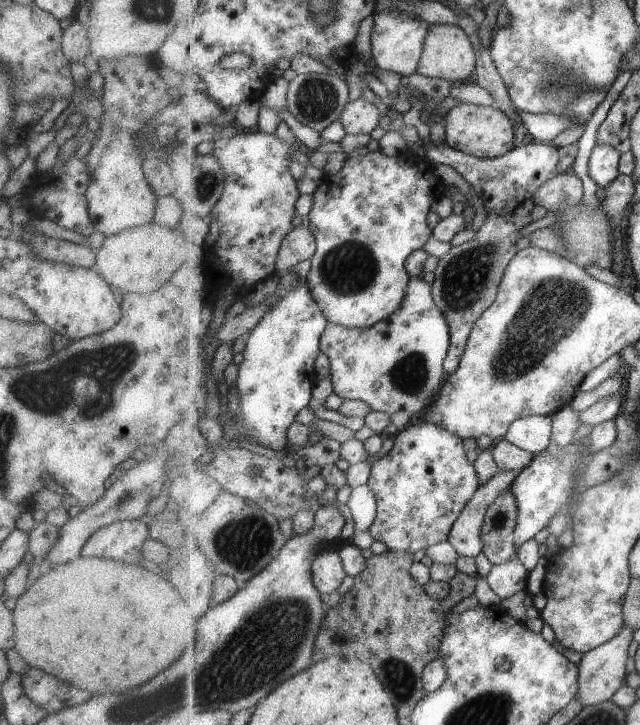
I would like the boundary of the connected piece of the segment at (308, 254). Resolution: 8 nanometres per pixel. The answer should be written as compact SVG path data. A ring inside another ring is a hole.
M295 227L281 245L281 252L277 258L277 269L282 273L287 273L294 265L303 261L308 261L315 256L318 242L310 227Z

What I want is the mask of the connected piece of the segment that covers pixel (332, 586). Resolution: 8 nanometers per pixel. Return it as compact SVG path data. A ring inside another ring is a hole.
M339 547L319 552L311 566L313 582L321 594L333 593L347 578Z

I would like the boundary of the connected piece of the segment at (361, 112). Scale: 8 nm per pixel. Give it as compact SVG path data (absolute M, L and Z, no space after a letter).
M363 98L347 103L345 112L340 116L340 122L346 133L370 134L381 122L379 108Z

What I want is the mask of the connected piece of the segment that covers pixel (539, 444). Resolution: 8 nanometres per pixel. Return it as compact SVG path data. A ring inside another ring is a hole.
M531 415L515 420L509 427L505 439L535 455L547 450L552 434L552 415Z

